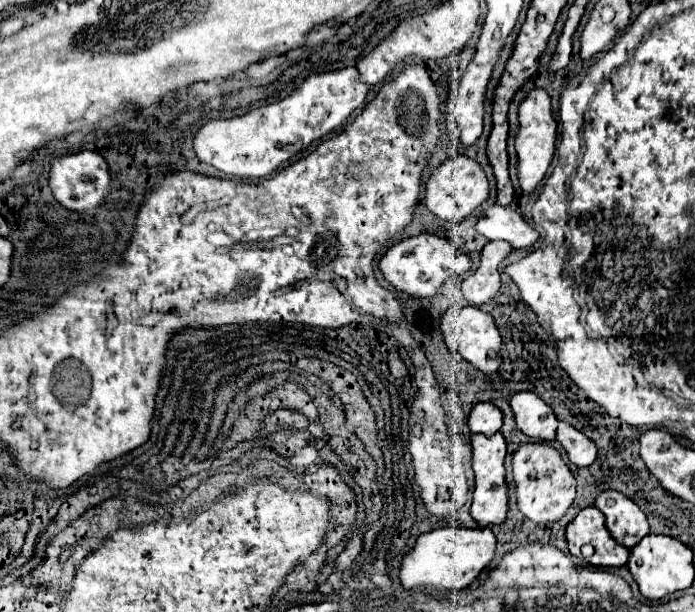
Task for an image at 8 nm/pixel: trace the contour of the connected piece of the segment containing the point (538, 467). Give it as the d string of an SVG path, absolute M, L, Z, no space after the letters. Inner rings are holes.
M525 443L513 455L513 477L517 485L519 511L535 523L561 519L575 501L575 477L561 459L559 451L545 443Z

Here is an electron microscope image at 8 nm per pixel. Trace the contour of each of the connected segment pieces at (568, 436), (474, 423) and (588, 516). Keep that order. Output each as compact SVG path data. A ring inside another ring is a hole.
M565 421L559 423L559 429L557 429L557 437L555 439L567 451L569 461L575 463L575 465L579 465L579 467L591 465L595 461L595 457L597 457L595 443L591 439L587 439L575 427L571 427L569 423L565 423Z
M477 403L469 415L469 429L471 433L493 435L501 429L503 415L493 403Z
M585 507L579 515L567 525L567 545L571 555L581 557L581 547L591 543L595 553L589 557L589 563L595 567L621 567L627 563L629 549L619 545L605 527L605 517L597 507Z

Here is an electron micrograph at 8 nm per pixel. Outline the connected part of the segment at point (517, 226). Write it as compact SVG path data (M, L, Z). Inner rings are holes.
M493 205L485 209L475 229L489 241L499 241L499 239L509 241L513 249L525 249L539 241L539 233L533 227L529 227L529 223L511 207Z

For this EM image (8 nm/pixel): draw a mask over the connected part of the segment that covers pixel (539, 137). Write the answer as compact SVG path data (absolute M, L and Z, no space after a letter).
M535 89L527 95L527 99L519 105L519 133L515 139L515 149L519 155L519 185L523 191L533 193L535 187L547 173L547 167L555 155L557 143L557 121L551 109L551 97L545 89Z

